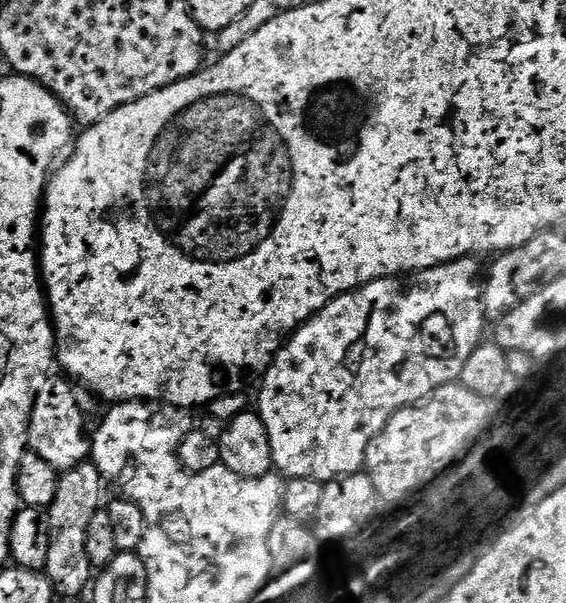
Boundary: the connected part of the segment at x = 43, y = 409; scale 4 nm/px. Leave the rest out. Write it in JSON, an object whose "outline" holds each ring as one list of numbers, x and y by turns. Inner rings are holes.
{"outline":[[47,376,44,387,40,387,36,395,36,403,30,416,28,449,29,452,40,455,44,463,52,463,52,467,63,474,72,467,87,464,92,437,88,429,86,433,86,417,82,414,82,405,78,402,77,395,74,394,75,386,65,376,54,376]]}

